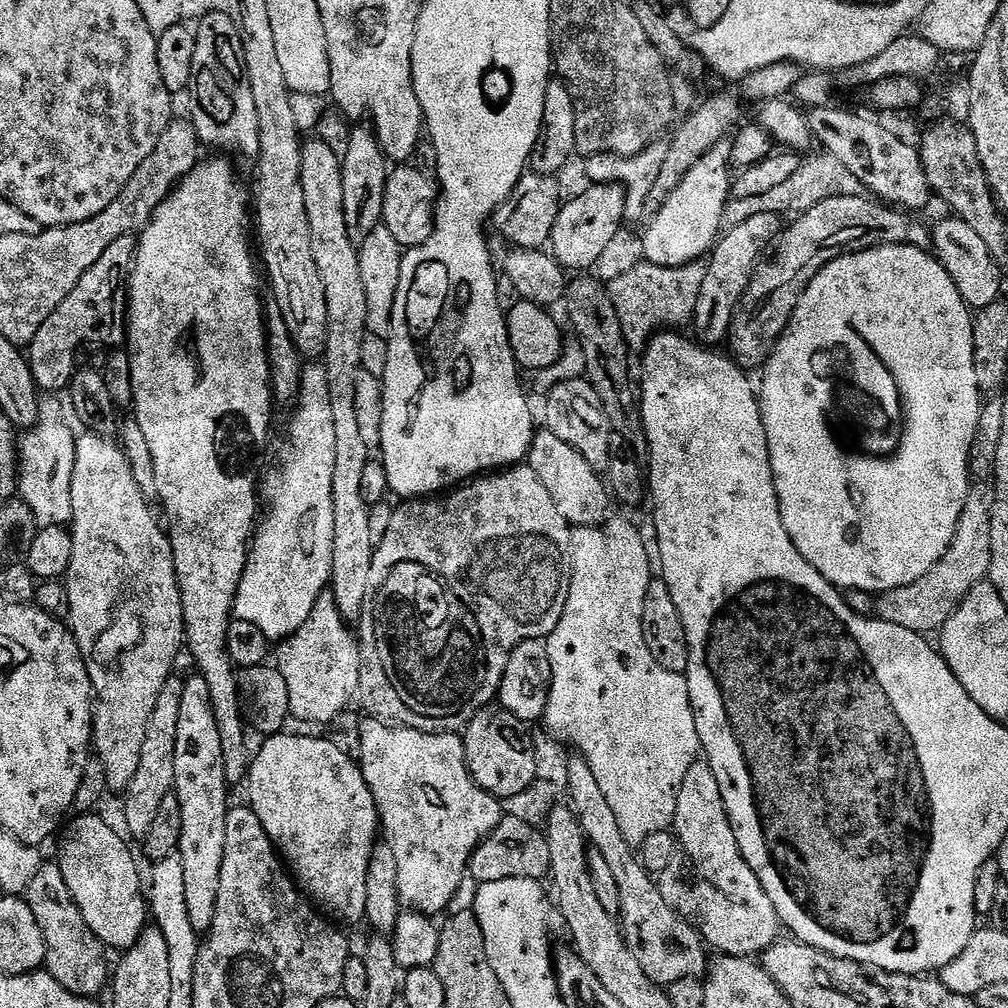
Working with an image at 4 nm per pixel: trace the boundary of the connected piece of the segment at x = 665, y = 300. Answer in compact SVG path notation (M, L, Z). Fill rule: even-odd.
M703 259L689 264L667 268L641 262L632 270L614 278L607 285L607 295L613 302L617 318L621 322L622 334L628 344L629 353L640 354L648 347L648 341L661 330L672 330L676 324L688 324L698 306L698 294L706 279L707 263Z

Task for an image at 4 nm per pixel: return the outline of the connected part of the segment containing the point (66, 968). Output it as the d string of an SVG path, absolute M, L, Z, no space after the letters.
M44 862L35 874L34 880L26 893L26 899L38 926L42 930L42 938L46 942L46 954L43 967L66 990L79 996L99 997L100 991L110 984L110 964L106 945L101 942L86 926L70 890L66 886L66 878L62 878L59 863Z

